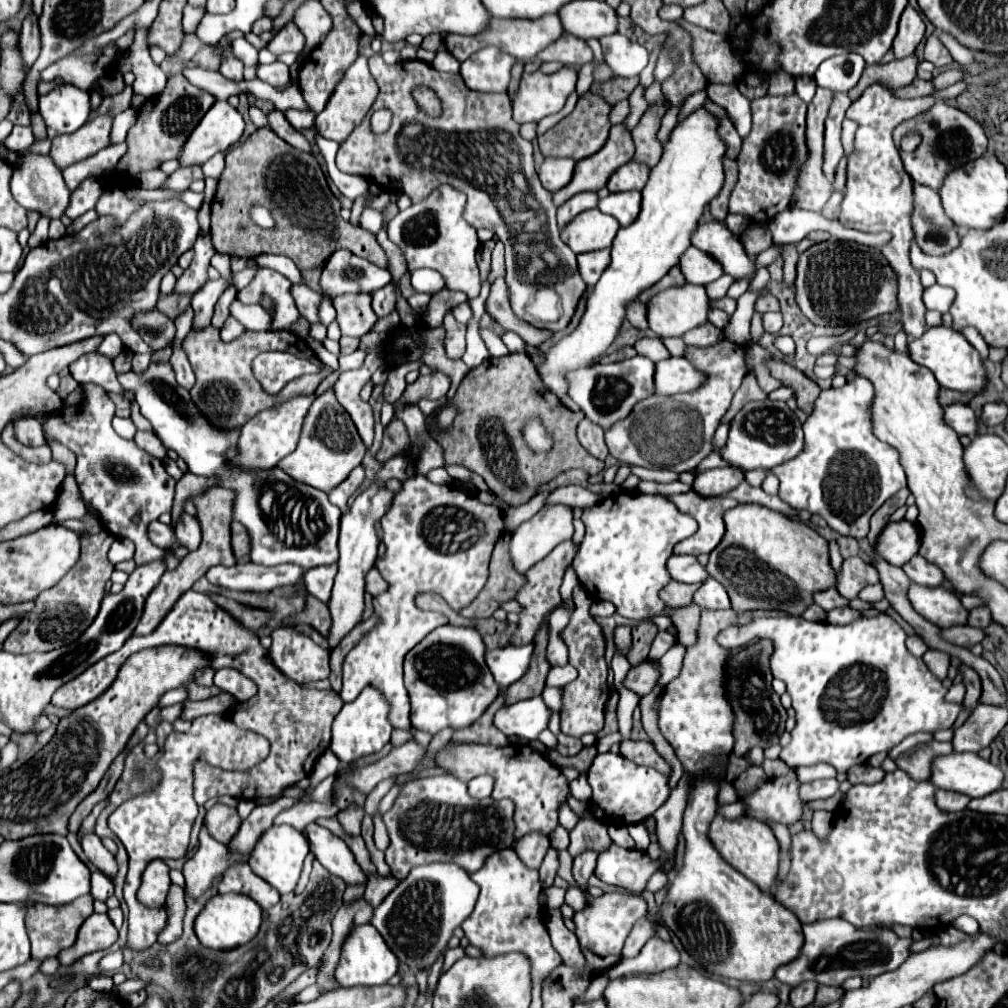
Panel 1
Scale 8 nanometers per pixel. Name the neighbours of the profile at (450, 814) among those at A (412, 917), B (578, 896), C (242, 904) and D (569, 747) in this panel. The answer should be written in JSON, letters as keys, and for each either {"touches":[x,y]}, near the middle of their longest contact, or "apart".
{"A":{"touches":[437,861]},"B":"apart","C":"apart","D":"apart"}

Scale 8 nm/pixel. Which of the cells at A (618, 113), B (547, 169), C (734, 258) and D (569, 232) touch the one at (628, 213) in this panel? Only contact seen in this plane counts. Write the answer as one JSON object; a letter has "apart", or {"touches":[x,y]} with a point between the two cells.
{"A":"apart","B":"apart","C":"apart","D":{"touches":[610,215]}}

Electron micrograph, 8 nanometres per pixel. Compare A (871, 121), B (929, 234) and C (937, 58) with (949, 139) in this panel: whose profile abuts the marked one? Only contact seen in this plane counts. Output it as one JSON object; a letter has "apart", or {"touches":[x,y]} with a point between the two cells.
{"A":{"touches":[908,119]},"B":{"touches":[925,185]},"C":"apart"}

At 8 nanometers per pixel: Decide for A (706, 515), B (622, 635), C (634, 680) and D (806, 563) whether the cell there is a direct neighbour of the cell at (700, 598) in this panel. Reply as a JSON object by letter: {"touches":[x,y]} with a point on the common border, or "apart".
{"A":"apart","B":"apart","C":"apart","D":{"touches":[724,588]}}

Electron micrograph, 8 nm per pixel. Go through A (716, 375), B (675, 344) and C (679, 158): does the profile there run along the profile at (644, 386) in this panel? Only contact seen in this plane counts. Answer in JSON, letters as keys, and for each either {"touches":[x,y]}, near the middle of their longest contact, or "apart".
{"A":{"touches":[629,412]},"B":"apart","C":{"touches":[571,370]}}

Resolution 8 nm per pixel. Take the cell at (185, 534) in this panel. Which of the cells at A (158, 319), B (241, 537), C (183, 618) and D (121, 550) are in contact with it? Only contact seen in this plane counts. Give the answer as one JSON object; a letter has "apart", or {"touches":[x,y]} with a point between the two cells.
{"A":"apart","B":"apart","C":"apart","D":"apart"}

